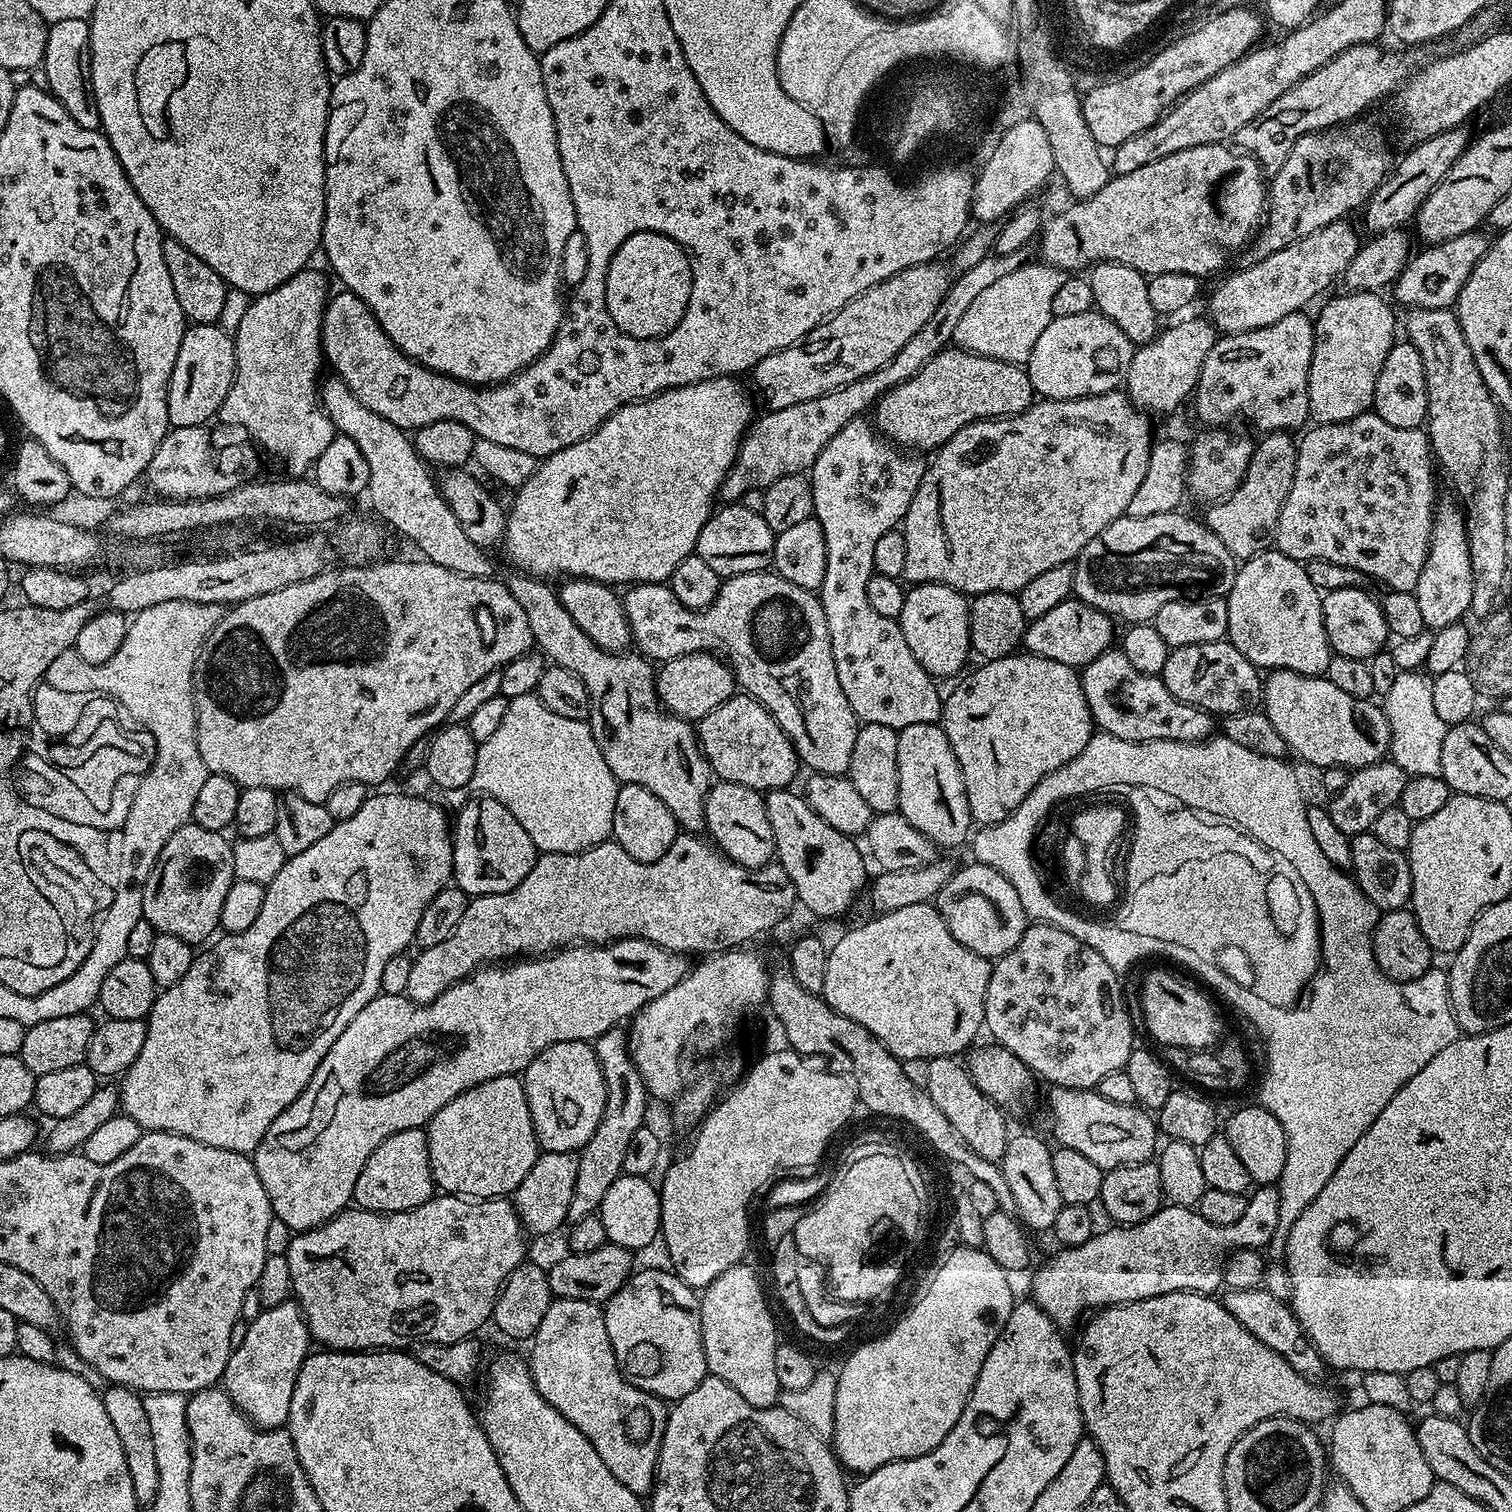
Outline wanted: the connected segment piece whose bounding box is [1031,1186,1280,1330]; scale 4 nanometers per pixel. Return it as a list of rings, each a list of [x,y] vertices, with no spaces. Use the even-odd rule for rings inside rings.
[[[1260,1186],[1248,1196],[1248,1209],[1246,1214],[1242,1214],[1242,1218],[1238,1218],[1238,1222],[1230,1222],[1230,1226],[1214,1226],[1214,1222],[1206,1222],[1206,1218],[1202,1218],[1202,1214],[1195,1208],[1183,1208],[1177,1204],[1168,1204],[1162,1206],[1153,1216],[1146,1218],[1140,1224],[1129,1224],[1127,1226],[1108,1226],[1103,1230],[1097,1231],[1089,1240],[1082,1242],[1082,1246],[1074,1246],[1073,1248],[1061,1247],[1060,1252],[1056,1252],[1036,1273],[1032,1276],[1032,1296],[1031,1299],[1036,1305],[1045,1312],[1045,1314],[1056,1323],[1056,1327],[1061,1330],[1069,1330],[1076,1323],[1081,1323],[1080,1315],[1083,1312],[1091,1313],[1093,1310],[1103,1310],[1105,1308],[1114,1308],[1118,1304],[1133,1304],[1135,1300],[1145,1300],[1146,1298],[1154,1298],[1162,1294],[1170,1294],[1171,1292],[1203,1292],[1205,1294],[1216,1294],[1221,1291],[1224,1282],[1224,1270],[1226,1261],[1229,1256],[1238,1248],[1254,1248],[1264,1250],[1272,1243],[1272,1239],[1276,1236],[1278,1230],[1278,1198],[1279,1191],[1272,1186]]]

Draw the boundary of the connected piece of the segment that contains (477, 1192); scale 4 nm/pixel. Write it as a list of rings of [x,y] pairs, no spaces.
[[[519,1075],[490,1078],[446,1102],[426,1126],[428,1153],[433,1185],[449,1196],[463,1196],[472,1200],[495,1200],[511,1197],[516,1187],[530,1174],[538,1155],[536,1131],[526,1102],[524,1081]]]

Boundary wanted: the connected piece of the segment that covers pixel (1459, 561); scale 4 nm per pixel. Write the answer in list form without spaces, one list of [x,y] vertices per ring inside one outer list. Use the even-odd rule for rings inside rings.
[[[1441,503],[1432,518],[1430,546],[1422,574],[1418,574],[1415,594],[1422,610],[1425,629],[1439,630],[1451,624],[1461,623],[1472,607],[1472,571],[1468,549],[1466,517],[1455,503]],[[1456,507],[1456,508],[1455,508]]]

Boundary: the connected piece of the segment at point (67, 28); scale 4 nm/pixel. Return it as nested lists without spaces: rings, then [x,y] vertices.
[[[66,18],[51,25],[46,38],[46,50],[42,61],[44,76],[48,79],[47,91],[68,111],[70,118],[86,130],[100,128],[98,102],[92,93],[92,55],[90,54],[90,23],[88,20]]]

